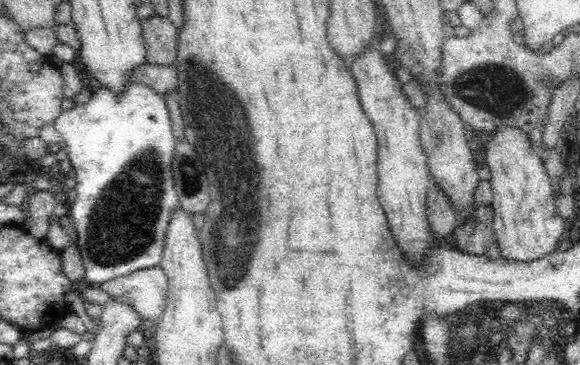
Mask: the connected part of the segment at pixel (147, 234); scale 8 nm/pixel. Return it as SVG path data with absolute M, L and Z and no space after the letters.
M132 79L121 95L102 85L86 104L63 109L53 125L77 173L77 195L70 204L67 221L76 228L78 236L78 249L85 267L82 282L101 285L135 270L159 265L169 219L172 212L181 207L171 171L176 140L163 96Z

